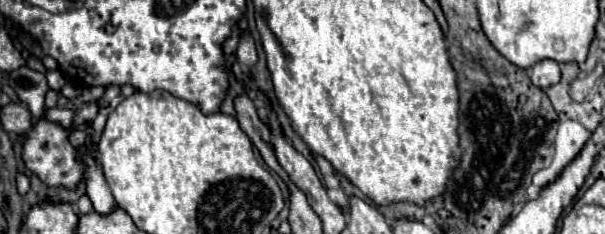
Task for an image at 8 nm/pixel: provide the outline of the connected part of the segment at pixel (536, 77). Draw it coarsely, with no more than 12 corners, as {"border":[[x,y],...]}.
{"border":[[540,61],[528,77],[540,89],[560,81],[556,61]]}

